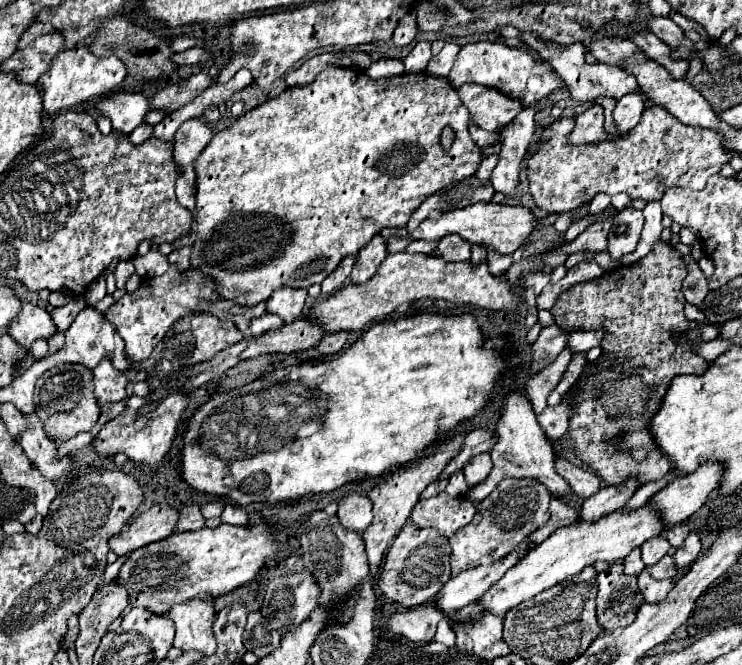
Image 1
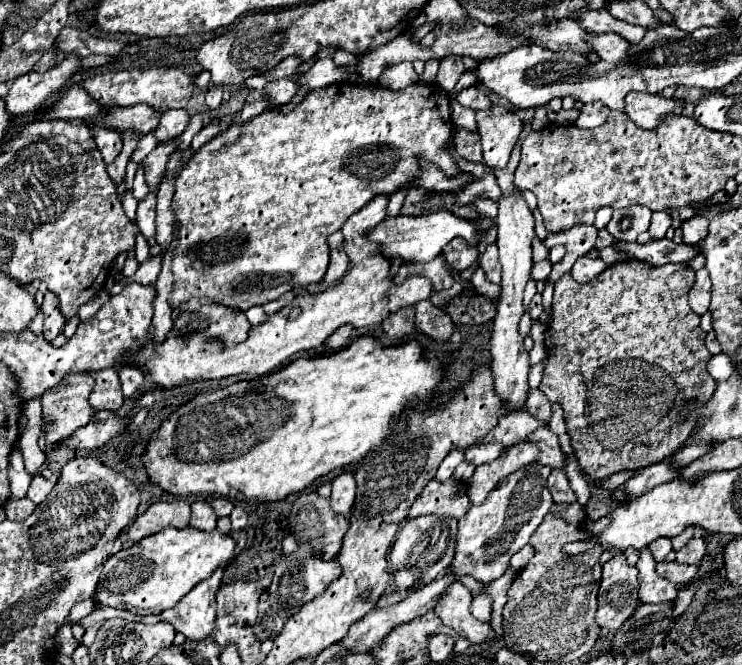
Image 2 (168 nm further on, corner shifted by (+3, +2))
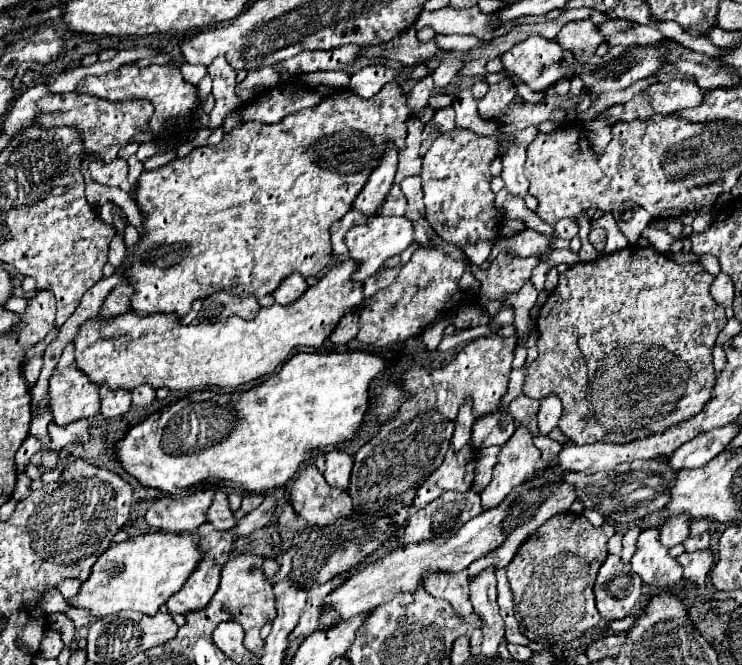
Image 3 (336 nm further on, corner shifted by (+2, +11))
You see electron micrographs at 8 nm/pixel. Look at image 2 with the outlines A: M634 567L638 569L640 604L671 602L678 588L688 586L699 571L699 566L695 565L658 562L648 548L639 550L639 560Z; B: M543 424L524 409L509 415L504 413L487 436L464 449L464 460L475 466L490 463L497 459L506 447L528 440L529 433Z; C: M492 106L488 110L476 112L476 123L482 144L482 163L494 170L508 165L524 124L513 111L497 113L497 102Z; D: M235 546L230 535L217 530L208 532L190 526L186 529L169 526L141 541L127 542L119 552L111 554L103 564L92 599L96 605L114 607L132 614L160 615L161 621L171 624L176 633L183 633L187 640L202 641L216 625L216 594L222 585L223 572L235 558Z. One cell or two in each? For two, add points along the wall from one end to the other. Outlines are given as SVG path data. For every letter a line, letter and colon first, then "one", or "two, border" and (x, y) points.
A: two, border (657, 561), (656, 571), (678, 587)
B: two, border (480, 442), (495, 440), (505, 448)
C: one
D: two, border (226, 566), (221, 564), (175, 604), (159, 614)

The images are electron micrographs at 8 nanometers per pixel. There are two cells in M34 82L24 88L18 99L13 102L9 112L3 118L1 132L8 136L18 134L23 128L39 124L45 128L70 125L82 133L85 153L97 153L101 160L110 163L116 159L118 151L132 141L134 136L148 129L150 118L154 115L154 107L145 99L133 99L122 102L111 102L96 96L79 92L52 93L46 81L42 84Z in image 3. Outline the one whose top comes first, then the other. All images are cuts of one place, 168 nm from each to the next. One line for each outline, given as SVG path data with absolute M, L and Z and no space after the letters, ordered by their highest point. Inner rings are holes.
M42 81L42 84L37 84L38 82L34 82L29 88L24 88L18 99L13 102L13 106L3 118L1 132L11 137L18 134L23 128L35 124L38 116L38 100L52 95L50 85L46 81Z
M79 92L52 93L38 100L38 116L35 124L45 128L70 125L82 133L85 153L97 153L101 160L110 163L116 159L118 151L132 141L134 136L148 129L150 118L154 115L154 107L145 99L133 99L122 102L111 102L96 96Z

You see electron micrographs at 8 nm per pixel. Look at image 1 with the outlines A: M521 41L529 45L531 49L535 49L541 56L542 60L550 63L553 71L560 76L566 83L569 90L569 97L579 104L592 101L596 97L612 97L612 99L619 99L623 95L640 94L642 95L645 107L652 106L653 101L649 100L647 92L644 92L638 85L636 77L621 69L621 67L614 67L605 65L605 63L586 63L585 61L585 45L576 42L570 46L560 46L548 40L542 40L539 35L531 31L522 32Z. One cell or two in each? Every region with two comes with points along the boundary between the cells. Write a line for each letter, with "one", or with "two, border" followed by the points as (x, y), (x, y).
A: one

